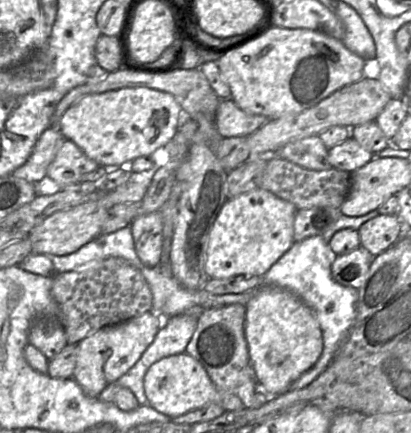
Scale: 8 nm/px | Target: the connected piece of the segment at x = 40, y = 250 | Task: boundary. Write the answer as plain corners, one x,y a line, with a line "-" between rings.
127,181
113,191
104,194
96,201
55,212
36,226
29,234
28,238
31,241
33,253
58,256
74,253
89,241
102,235
101,228
106,219
107,211
111,207
122,203
139,203
143,199
146,190
144,186
138,183

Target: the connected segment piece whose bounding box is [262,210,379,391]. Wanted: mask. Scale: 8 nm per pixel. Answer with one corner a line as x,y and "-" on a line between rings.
377,210
359,217
341,215
323,235
312,236
295,242
290,249
262,276
262,285
277,286
298,296
314,312
323,337
323,350
317,362
289,387
289,391
310,384
333,361
340,347
340,341
353,325
356,318
358,289
337,283
331,273
331,266
337,255
331,250
329,242
337,231
358,229
370,219
379,215

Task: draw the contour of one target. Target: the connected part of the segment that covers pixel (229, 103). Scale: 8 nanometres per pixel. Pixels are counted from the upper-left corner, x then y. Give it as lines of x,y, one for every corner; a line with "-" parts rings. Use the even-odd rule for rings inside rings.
231,99
220,100
216,114
216,129
222,138
248,136
268,121
263,115
248,114

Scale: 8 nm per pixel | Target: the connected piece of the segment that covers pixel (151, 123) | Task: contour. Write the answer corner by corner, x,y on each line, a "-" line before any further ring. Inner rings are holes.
125,87
83,96
62,115
59,129
65,139
73,141
87,157
107,168
108,173
109,169
118,169
140,156
153,152
165,155
165,146
176,133
181,119
182,108
171,94
147,87

